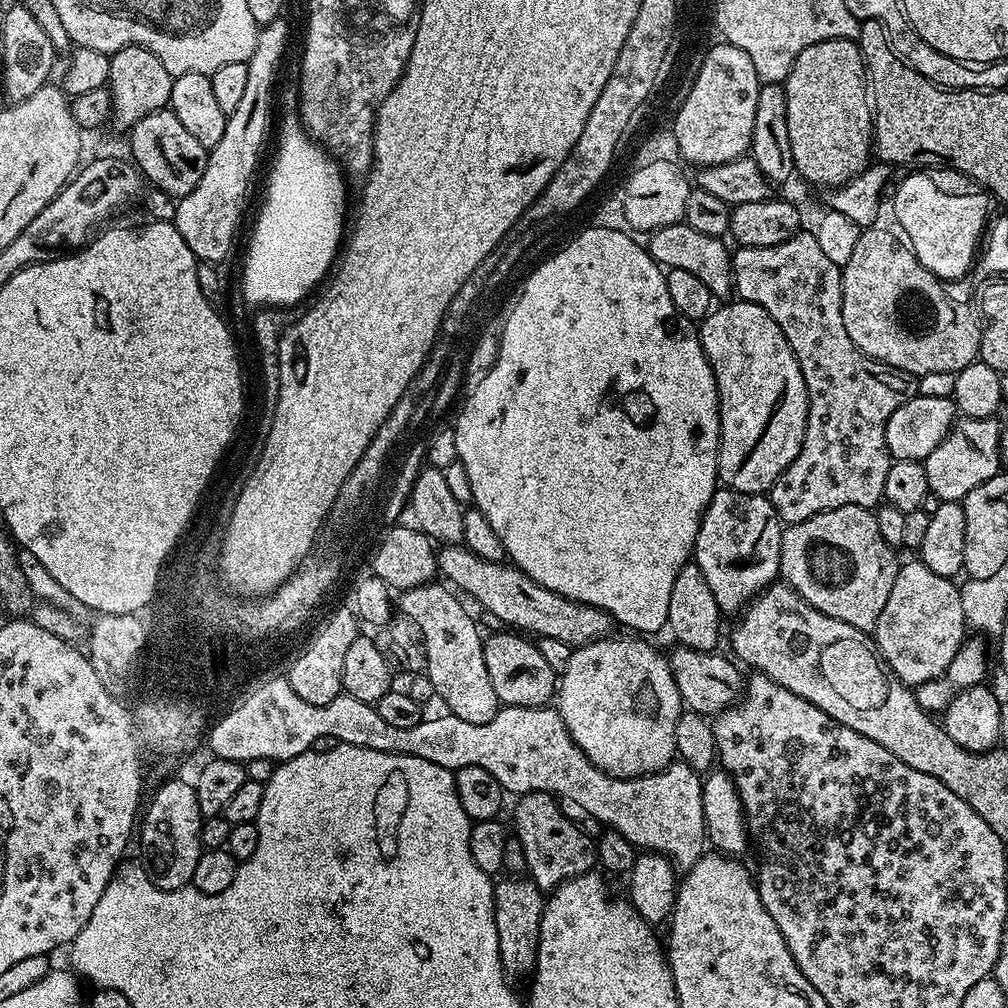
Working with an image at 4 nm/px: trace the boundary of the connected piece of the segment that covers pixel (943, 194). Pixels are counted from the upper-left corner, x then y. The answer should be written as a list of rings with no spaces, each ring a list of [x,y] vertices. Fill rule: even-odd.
[[[947,169],[944,172],[946,174],[918,172],[906,177],[894,196],[892,208],[894,216],[903,230],[901,233],[906,237],[910,249],[918,260],[941,281],[949,282],[948,280],[962,277],[969,270],[973,258],[975,261],[980,239],[988,220],[986,216],[990,198],[979,183],[962,175],[956,169]]]

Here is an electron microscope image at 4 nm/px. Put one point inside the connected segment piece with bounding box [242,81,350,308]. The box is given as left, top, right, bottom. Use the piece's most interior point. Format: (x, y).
(295, 238)

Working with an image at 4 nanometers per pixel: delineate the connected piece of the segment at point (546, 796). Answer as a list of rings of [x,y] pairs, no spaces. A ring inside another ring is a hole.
[[[526,792],[517,800],[514,834],[522,842],[522,850],[526,850],[526,872],[532,883],[541,890],[551,890],[564,880],[593,871],[597,845],[579,823],[562,814],[557,797],[551,792]]]

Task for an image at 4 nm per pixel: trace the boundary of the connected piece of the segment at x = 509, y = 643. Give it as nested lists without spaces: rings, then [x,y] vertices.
[[[500,630],[490,635],[484,642],[484,657],[486,658],[486,674],[490,674],[490,682],[494,685],[494,694],[501,705],[513,708],[542,708],[548,700],[557,695],[558,673],[542,658],[539,647],[531,639],[517,634],[512,630]]]

